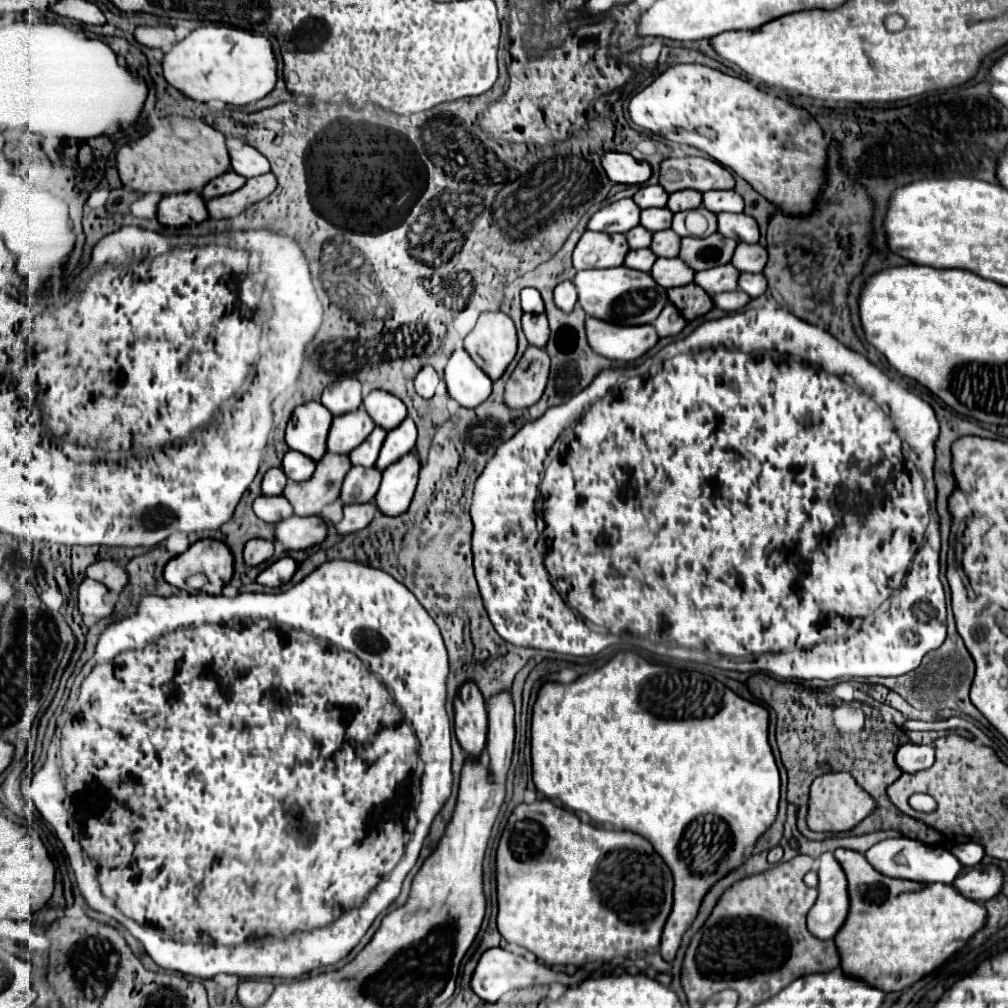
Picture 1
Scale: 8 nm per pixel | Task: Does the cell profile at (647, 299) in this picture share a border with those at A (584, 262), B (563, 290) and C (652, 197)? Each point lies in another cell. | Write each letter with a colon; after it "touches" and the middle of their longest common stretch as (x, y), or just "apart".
A: touches (600, 267)
B: touches (576, 291)
C: apart

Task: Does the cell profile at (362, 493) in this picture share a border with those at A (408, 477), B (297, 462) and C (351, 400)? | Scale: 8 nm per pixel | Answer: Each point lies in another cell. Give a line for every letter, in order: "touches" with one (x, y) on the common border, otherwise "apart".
A: touches (378, 486)
B: apart
C: apart

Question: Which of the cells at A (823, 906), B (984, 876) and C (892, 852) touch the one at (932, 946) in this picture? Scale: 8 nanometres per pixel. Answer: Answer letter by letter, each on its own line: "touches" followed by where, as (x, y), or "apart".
A: touches (847, 890)
B: touches (965, 895)
C: touches (901, 878)

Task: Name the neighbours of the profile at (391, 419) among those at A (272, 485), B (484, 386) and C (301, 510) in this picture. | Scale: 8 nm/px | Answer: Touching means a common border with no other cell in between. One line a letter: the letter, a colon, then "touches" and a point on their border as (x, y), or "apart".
A: apart
B: apart
C: apart

